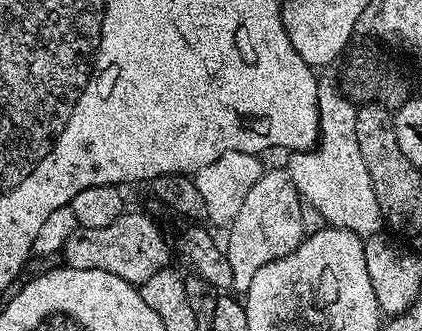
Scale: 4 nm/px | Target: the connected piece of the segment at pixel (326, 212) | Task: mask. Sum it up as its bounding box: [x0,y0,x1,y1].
[286,75,384,238]

